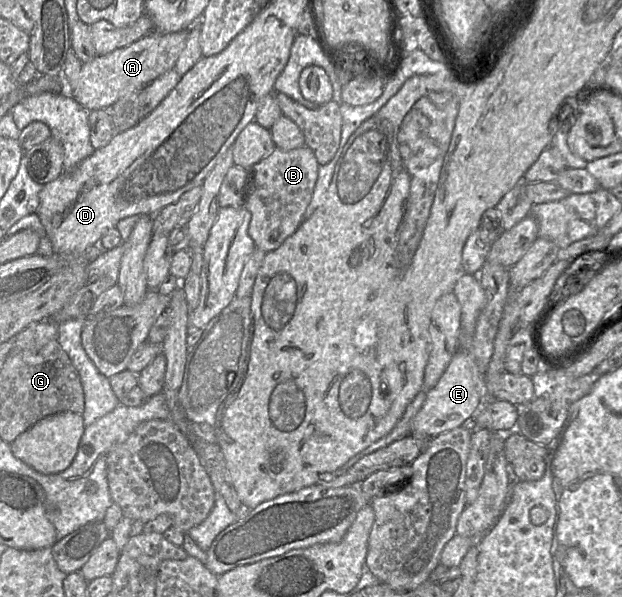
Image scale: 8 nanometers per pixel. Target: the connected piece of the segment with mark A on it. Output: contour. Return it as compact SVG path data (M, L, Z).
M189 29L173 33L152 30L125 47L83 63L72 90L72 97L87 111L110 108L120 98L142 89L152 80L174 68L186 44L188 33Z

